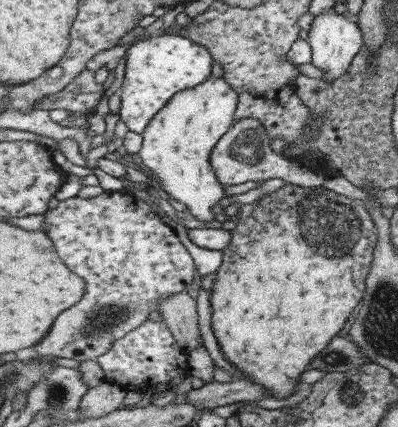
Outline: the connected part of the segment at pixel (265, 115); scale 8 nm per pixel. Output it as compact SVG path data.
M294 83L281 86L276 91L267 90L259 93L258 91L241 92L241 101L238 103L237 113L234 114L234 122L242 119L258 118L262 122L262 127L268 133L270 140L282 137L288 142L294 142L302 133L308 121L310 121L310 110L300 102Z

